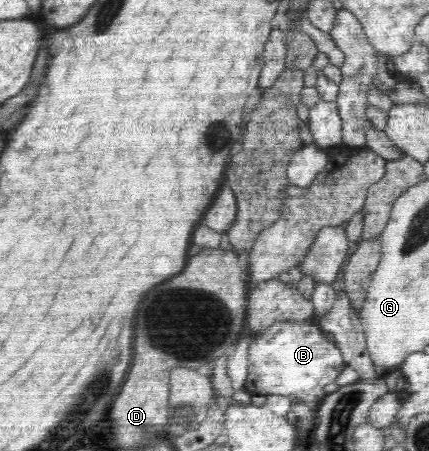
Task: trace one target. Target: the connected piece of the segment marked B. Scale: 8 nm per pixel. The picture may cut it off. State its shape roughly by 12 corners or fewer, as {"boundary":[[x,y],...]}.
{"boundary":[[315,320],[248,348],[244,388],[317,409],[347,365]]}

